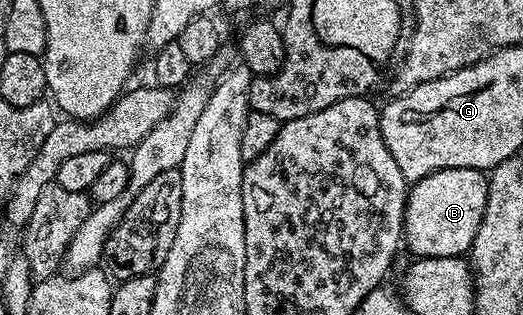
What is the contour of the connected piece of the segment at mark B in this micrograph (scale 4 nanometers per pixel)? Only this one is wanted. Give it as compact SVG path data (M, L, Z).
M443 168L414 182L407 195L403 216L404 244L416 258L464 256L485 213L488 174L477 168Z

